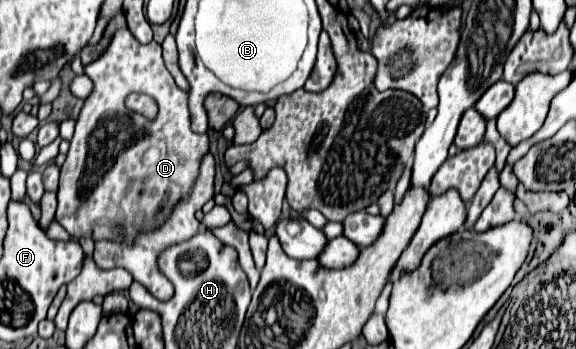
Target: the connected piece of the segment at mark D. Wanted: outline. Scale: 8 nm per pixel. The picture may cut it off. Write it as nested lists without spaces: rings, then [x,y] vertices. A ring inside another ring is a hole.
[[[120,28],[114,32],[108,48],[94,62],[84,66],[84,74],[92,80],[94,90],[84,100],[66,162],[60,168],[56,222],[76,240],[84,236],[92,240],[132,240],[136,236],[134,230],[154,230],[160,226],[160,222],[164,222],[172,212],[174,204],[188,194],[196,180],[200,158],[204,156],[204,134],[190,130],[186,92],[180,90],[168,74],[160,54],[160,44],[140,44],[128,28]],[[132,92],[150,94],[158,102],[160,112],[154,122],[126,110],[124,100]]]

